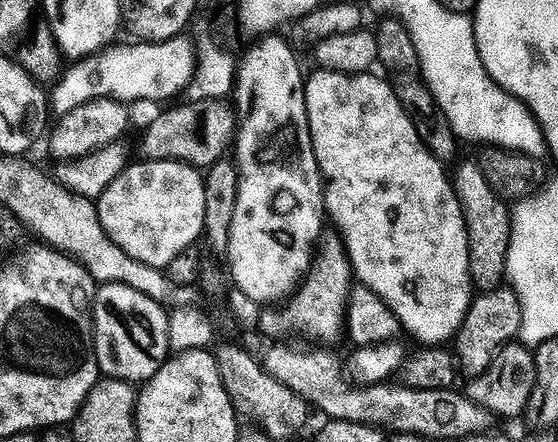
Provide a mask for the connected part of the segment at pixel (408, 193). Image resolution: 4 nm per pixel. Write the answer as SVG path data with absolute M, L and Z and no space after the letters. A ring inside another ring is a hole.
M324 70L314 71L314 76L310 75L305 81L305 101L307 102L307 114L309 115L309 129L311 130L311 138L313 139L313 149L315 150L315 158L319 162L321 167L321 174L323 177L323 183L325 185L325 210L328 219L333 224L336 231L339 233L342 240L345 241L345 253L349 255L349 264L353 268L353 275L364 287L370 288L370 290L380 298L384 304L389 307L390 310L395 313L399 318L402 329L406 333L410 332L417 340L422 340L420 343L425 346L445 346L450 343L456 337L460 328L464 324L464 319L467 318L469 307L475 299L475 289L473 286L473 281L469 279L469 243L467 242L467 230L465 229L465 219L463 218L463 210L461 209L461 203L457 200L457 194L453 191L453 181L451 179L450 173L447 171L445 173L446 165L442 161L435 159L431 153L427 150L427 146L419 138L419 134L415 130L415 126L411 122L411 118L403 110L403 106L399 102L399 98L395 94L392 83L388 79L380 80L377 74L366 74L363 76L344 76L338 72L326 72Z

